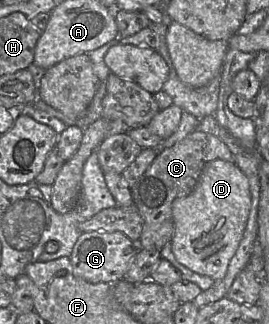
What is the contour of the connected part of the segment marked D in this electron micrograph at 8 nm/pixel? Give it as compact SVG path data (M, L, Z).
M207 162L193 191L172 203L171 250L177 261L214 281L222 279L243 236L251 207L249 180L235 162Z

